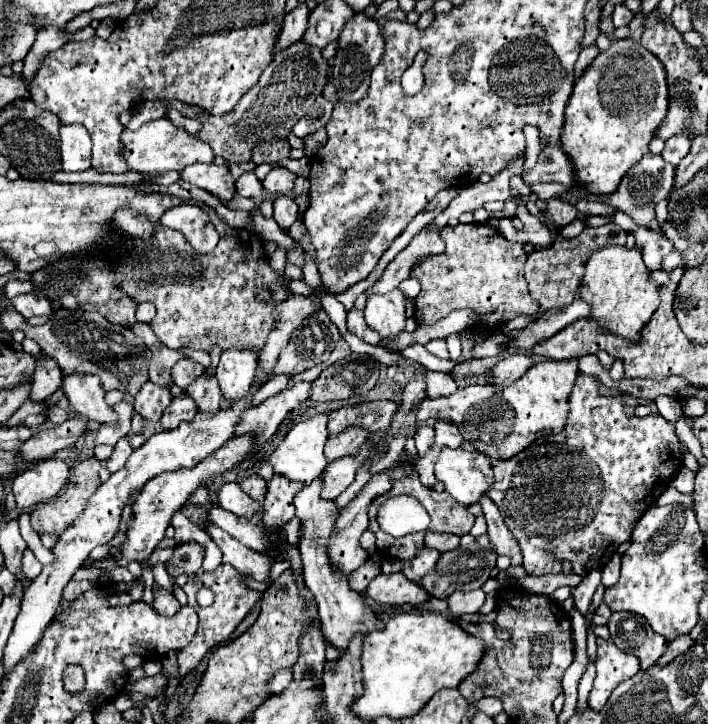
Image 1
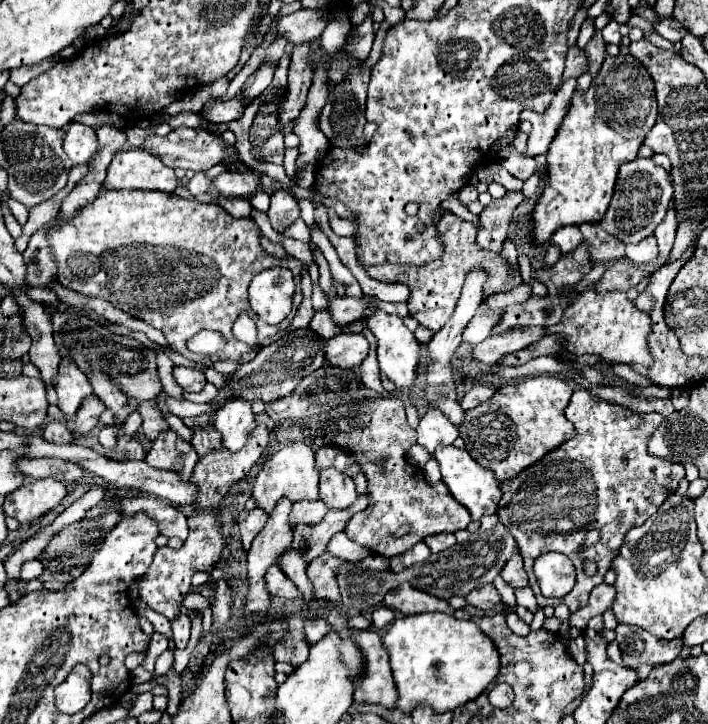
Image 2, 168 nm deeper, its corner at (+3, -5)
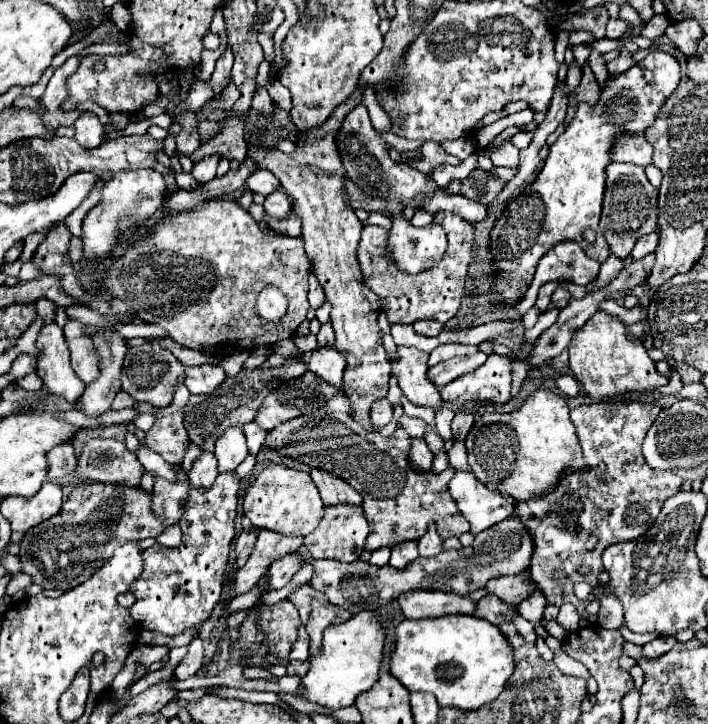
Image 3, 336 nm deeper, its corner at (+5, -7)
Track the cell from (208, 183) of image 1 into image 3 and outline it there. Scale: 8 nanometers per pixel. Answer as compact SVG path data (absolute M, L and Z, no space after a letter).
M256 170L246 180L246 190L250 190L252 194L268 196L278 188L280 188L280 180L270 170Z

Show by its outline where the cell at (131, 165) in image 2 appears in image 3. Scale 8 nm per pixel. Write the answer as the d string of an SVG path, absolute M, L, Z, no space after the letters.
M152 168L140 170L122 170L116 172L102 188L102 200L96 204L82 222L82 240L84 240L84 256L86 258L102 258L106 256L118 242L120 230L130 230L132 226L140 226L148 220L158 206L164 204L166 198L166 182L164 176Z

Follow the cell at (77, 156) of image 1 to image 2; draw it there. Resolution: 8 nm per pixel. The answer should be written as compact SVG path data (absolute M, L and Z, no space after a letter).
M80 122L68 124L66 138L64 138L64 152L74 164L84 164L90 160L90 156L96 152L98 138L96 130L90 126L84 126Z

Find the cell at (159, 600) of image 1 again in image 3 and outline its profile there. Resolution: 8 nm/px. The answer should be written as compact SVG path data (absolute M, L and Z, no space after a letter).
M196 636L190 644L188 644L188 654L182 658L182 662L176 666L176 678L178 680L186 680L190 676L194 676L200 668L202 668L202 640Z

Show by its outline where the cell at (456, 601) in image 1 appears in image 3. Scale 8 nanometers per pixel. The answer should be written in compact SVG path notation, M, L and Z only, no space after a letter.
M502 576L502 578L494 578L486 584L486 592L498 596L502 602L516 606L518 602L522 602L522 598L526 598L528 594L528 586L514 576Z

